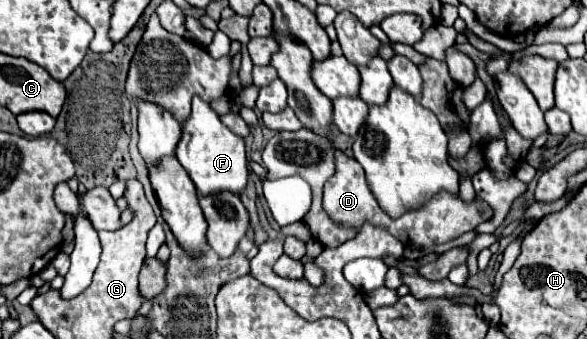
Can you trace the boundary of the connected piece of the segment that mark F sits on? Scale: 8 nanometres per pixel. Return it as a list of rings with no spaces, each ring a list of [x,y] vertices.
[[[198,95],[192,99],[192,113],[182,123],[182,139],[178,141],[176,157],[180,165],[188,171],[200,195],[210,195],[214,191],[240,193],[248,183],[248,161],[244,151],[244,139],[234,135],[222,121],[220,115]]]

